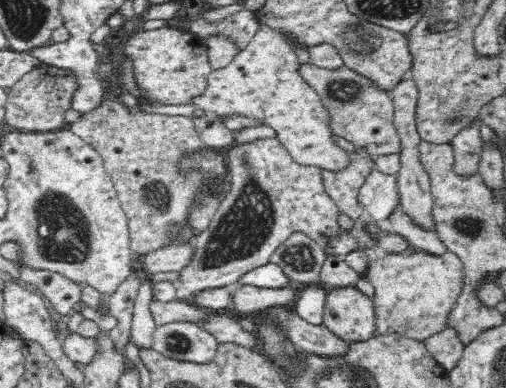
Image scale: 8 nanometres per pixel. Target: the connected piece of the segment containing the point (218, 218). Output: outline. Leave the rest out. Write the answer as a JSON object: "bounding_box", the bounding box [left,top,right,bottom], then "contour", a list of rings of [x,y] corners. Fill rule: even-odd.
{"bounding_box":[174,138,341,303],"contour":[[[277,138],[256,139],[249,143],[231,145],[225,150],[226,181],[230,183],[229,193],[221,194],[221,203],[213,214],[207,228],[193,240],[194,254],[174,281],[177,299],[188,303],[192,295],[203,290],[225,288],[234,285],[238,279],[256,267],[267,265],[274,251],[295,231],[307,234],[323,250],[328,239],[341,229],[337,222],[340,211],[325,191],[321,171],[315,166],[301,165],[285,150]]]}

